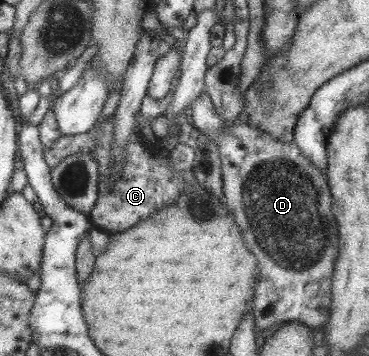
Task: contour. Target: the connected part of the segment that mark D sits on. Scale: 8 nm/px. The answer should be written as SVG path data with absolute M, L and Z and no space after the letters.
M204 92L192 102L190 108L193 126L217 146L226 202L232 206L232 214L236 214L236 222L240 222L240 230L244 230L244 238L248 238L252 254L260 258L260 280L256 282L256 298L252 299L250 312L254 316L256 334L264 332L272 324L293 320L309 328L324 328L331 316L331 280L339 236L336 220L330 212L332 202L326 174L314 168L294 141L280 142L242 119L225 123Z

